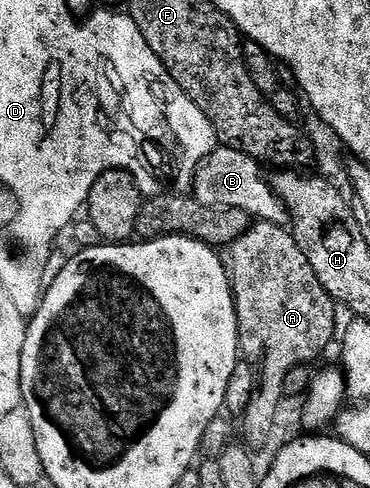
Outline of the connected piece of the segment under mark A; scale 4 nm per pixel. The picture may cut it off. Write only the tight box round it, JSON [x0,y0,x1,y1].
[226,220,337,447]

